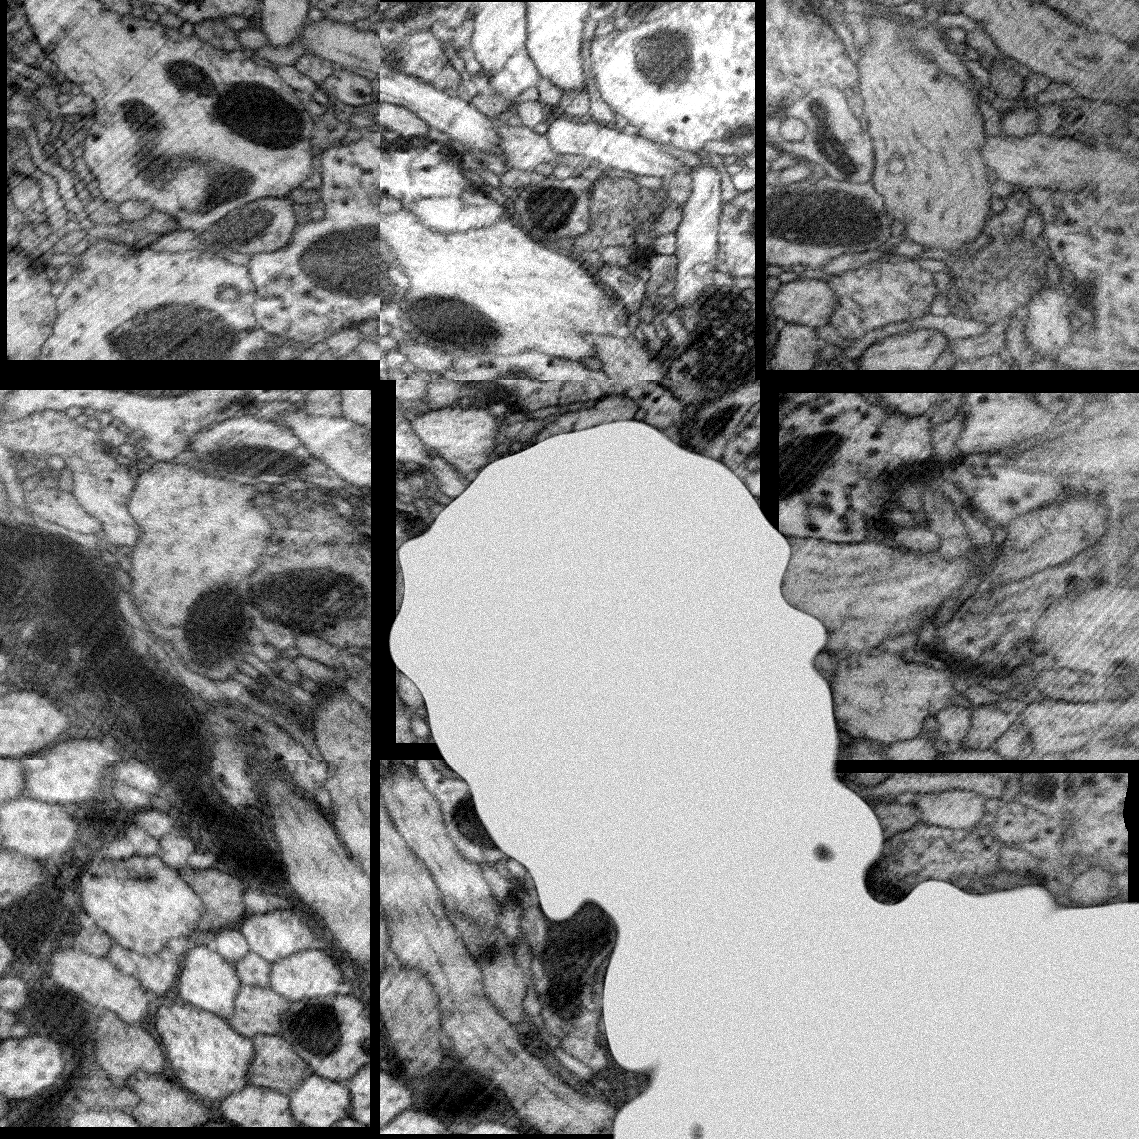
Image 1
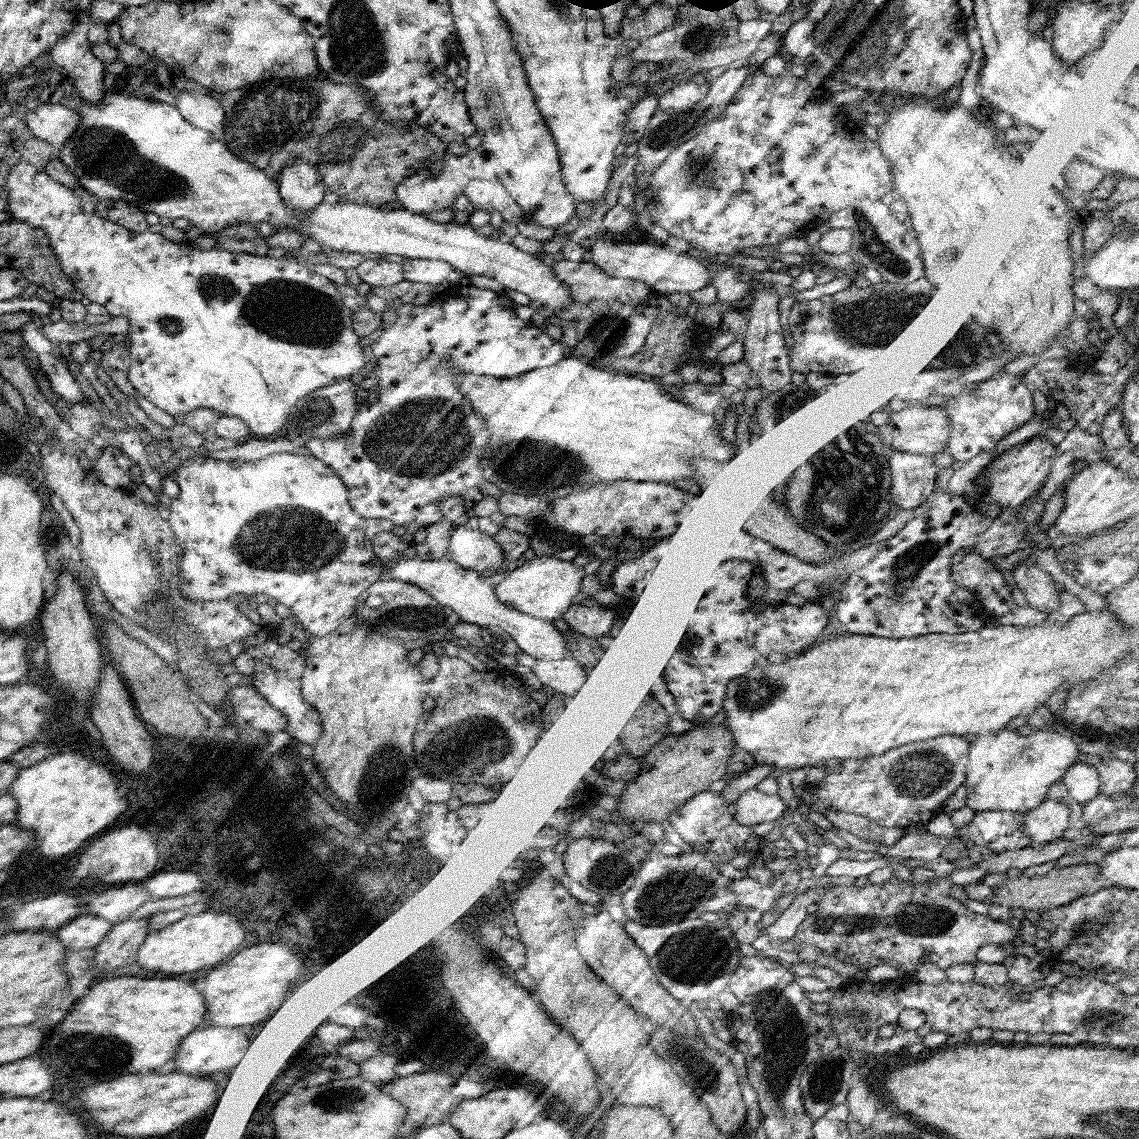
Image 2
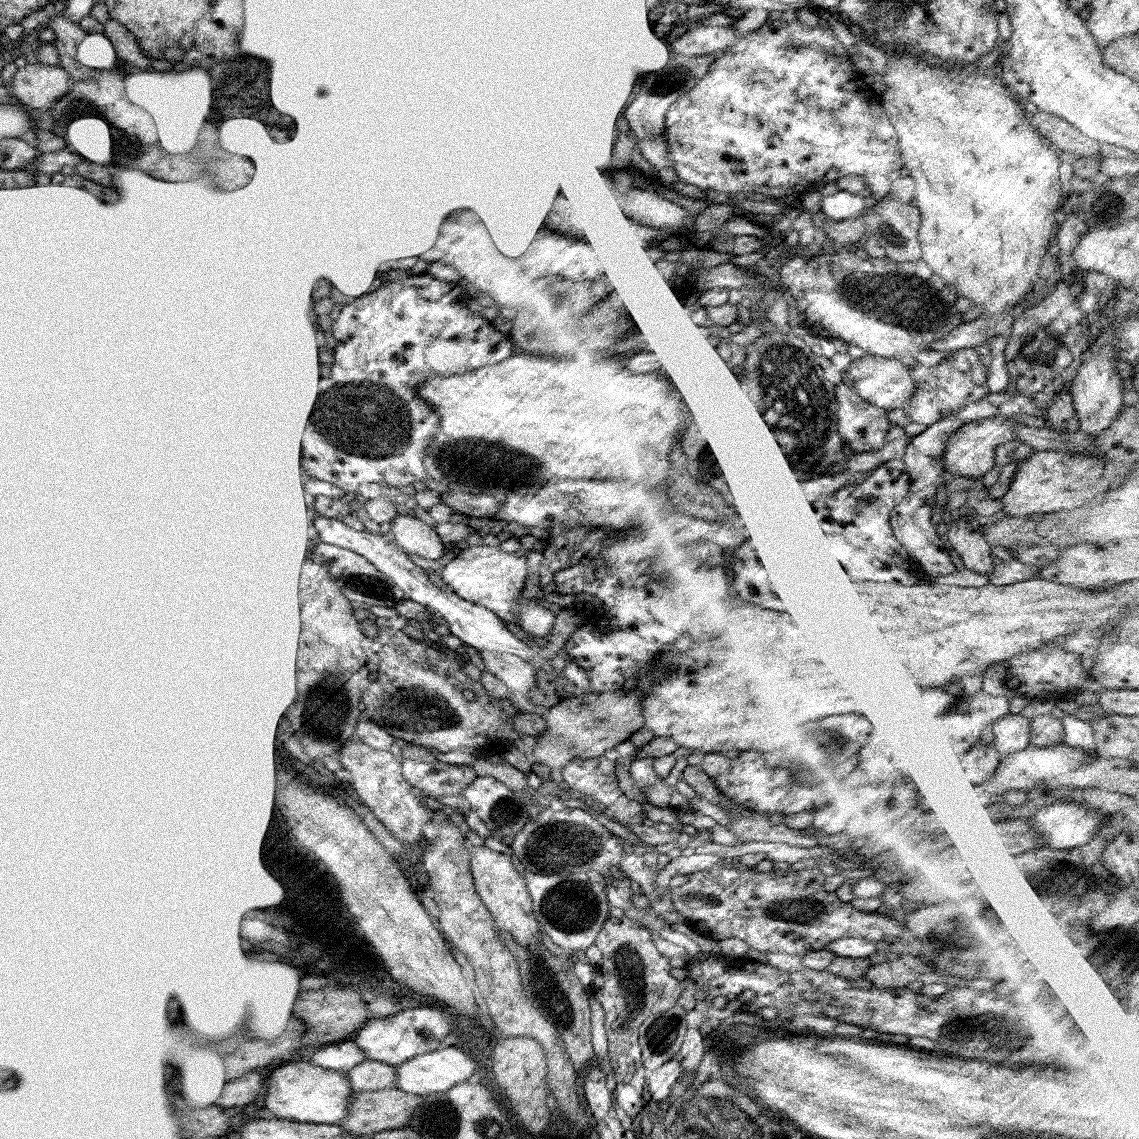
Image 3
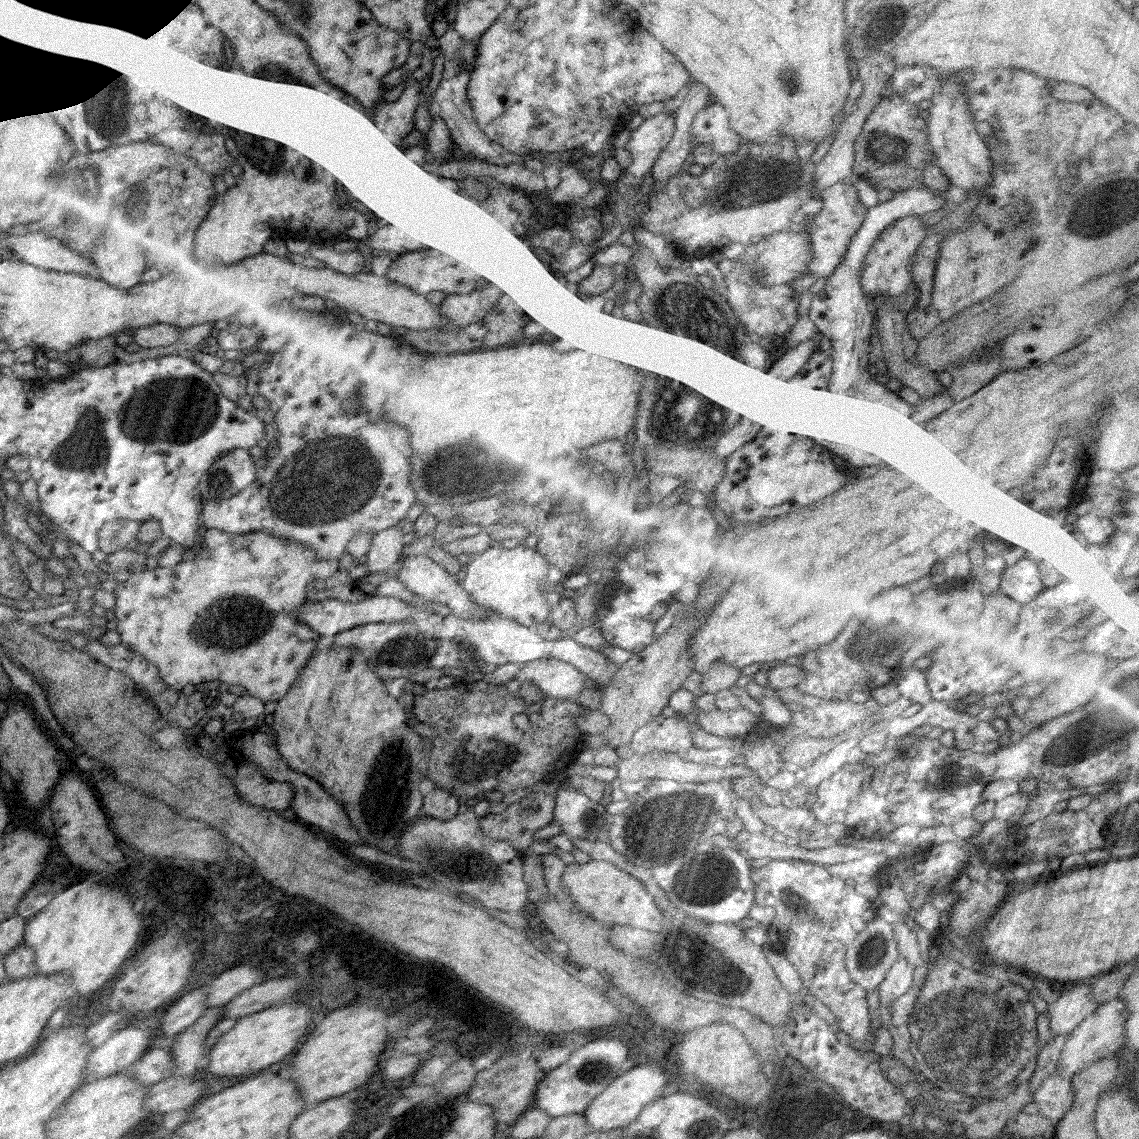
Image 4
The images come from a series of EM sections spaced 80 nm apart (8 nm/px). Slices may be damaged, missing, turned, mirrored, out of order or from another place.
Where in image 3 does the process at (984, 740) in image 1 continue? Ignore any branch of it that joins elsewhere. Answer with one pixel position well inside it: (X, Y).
(1046, 730)

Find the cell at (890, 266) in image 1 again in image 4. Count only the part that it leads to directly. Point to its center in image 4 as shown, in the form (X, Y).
(831, 230)

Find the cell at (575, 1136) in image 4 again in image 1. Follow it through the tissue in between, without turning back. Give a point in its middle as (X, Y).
(254, 970)

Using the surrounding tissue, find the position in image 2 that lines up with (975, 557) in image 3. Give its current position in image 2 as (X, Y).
(1037, 586)

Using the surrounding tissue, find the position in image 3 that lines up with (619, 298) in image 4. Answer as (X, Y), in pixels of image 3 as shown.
(735, 335)

